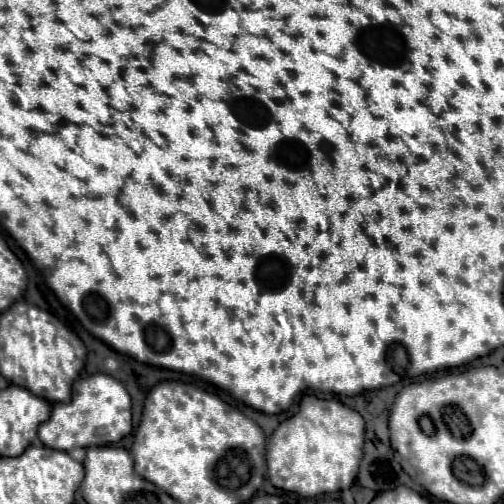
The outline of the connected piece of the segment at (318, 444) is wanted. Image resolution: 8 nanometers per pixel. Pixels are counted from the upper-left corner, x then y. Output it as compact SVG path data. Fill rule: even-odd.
M304 396L300 410L284 420L268 440L266 462L270 482L286 492L312 498L326 492L346 490L354 484L364 444L364 420L338 400Z

